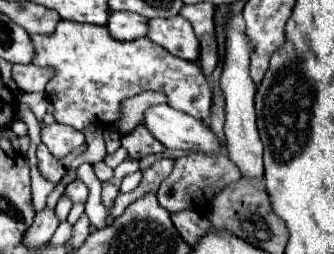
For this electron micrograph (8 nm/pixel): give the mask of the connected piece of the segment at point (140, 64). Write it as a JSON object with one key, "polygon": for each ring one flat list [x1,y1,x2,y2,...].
{"polygon":[[61,19,55,33,35,35,35,37,31,37,31,43,35,45,33,63,41,65,41,67,57,69,55,77,47,83,45,91,47,91,51,103,55,105,53,115,59,123,71,125,75,129,83,129,89,123,97,123,97,125,113,123,119,117,119,103,123,99,133,97,147,89,163,91,169,97,169,105,173,109,179,109,191,117,205,119,209,115,211,87,209,87,205,75,201,73,199,65,185,61,185,59,177,59,175,55,169,55,167,49,163,49,161,45,153,45,153,41,149,41,147,37,141,37,135,41,117,41,117,39,109,37,105,27]]}

